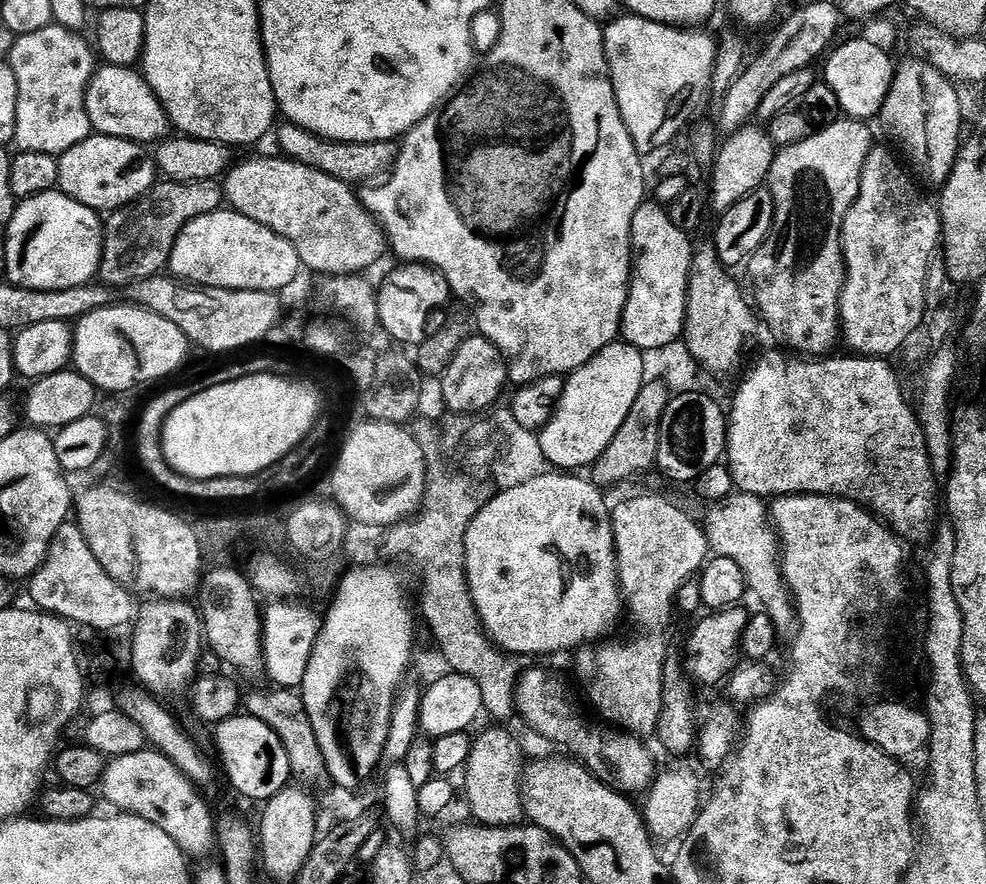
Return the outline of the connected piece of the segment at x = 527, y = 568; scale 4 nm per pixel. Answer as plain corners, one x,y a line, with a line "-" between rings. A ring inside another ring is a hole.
541,474
524,484
517,484
498,492
492,501
488,500
480,509
468,528
466,536
466,556
468,566
469,586
472,589
473,600
480,613
488,634
499,647
509,654
531,658
535,652
568,652
580,650
585,646
595,645
603,641
604,636
620,620
620,596
622,585
620,583
620,565
616,550
616,530
610,515
610,504
604,501
601,489
593,484
591,479
580,474

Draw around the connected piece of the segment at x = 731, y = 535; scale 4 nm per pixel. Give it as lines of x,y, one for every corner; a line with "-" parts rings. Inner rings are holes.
733,495
731,498
711,505
708,512
709,549
716,556
728,556
744,572
746,588
760,599
763,611
774,622
777,637
781,641
795,641
800,635
801,621
793,593
786,579
785,565
782,563
782,540
776,537
772,524
768,521
768,508
759,496

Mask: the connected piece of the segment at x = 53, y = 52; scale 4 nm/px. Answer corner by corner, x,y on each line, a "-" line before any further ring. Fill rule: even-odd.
54,22
49,28
34,30
34,34
17,37
17,44
6,57
7,63
15,69
20,80
20,106
16,119
15,143
29,152
45,152
60,158
65,152
77,148
83,140
93,135
94,129
88,113
87,98
89,85
98,71
97,53
88,45
84,36
79,36
72,28
63,28

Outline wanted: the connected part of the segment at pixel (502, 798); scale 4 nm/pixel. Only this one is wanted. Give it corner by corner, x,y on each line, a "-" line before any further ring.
492,726
489,732
478,735
472,742
472,753
466,765
468,772
468,804
472,807
472,812
477,816
475,818
481,825
487,825
490,828
513,828
516,825
523,825
526,820
525,803
521,789
517,787
521,783
526,769
526,759
520,753
520,744
508,732
503,732
503,727

